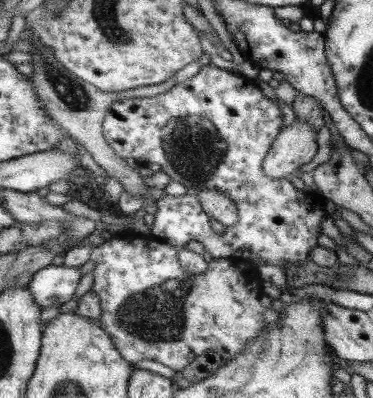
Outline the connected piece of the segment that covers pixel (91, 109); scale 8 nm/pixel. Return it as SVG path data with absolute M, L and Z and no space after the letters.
M28 24L22 37L33 44L30 55L33 57L32 65L35 67L35 73L32 77L37 92L41 94L41 100L45 100L45 104L49 106L49 112L55 116L55 121L65 128L70 137L76 139L83 144L86 149L94 157L95 161L105 170L108 177L117 180L123 184L123 190L129 192L135 198L141 198L145 205L155 204L162 197L166 196L164 189L156 189L153 187L145 187L144 178L139 174L137 169L130 168L125 160L122 160L108 145L105 138L105 113L107 109L115 102L128 98L144 98L153 97L164 93L175 86L174 76L169 80L161 82L161 84L151 84L151 86L138 86L129 90L121 90L121 92L105 92L95 84L83 80L83 77L77 76L57 58L56 51L41 37L37 36L32 24Z

